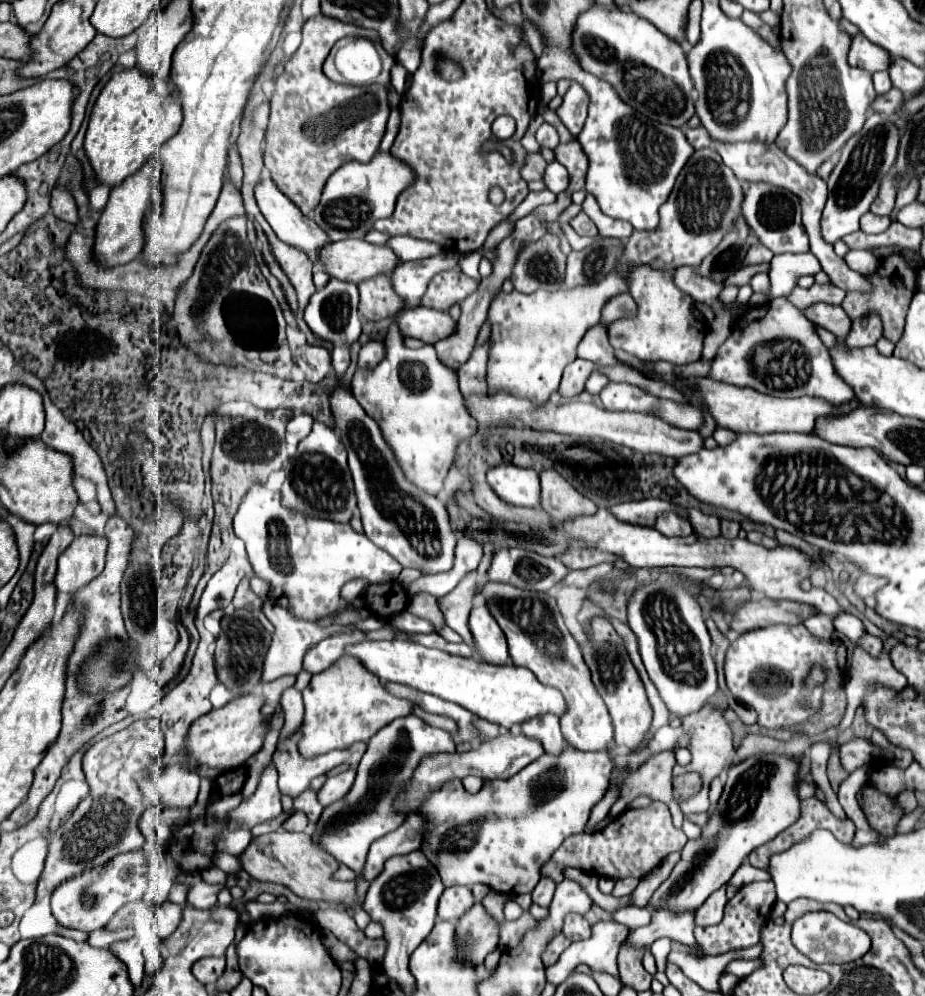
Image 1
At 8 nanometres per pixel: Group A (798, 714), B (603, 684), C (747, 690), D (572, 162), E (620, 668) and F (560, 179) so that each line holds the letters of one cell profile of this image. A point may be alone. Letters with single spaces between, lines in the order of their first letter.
A C
B E
D
F

